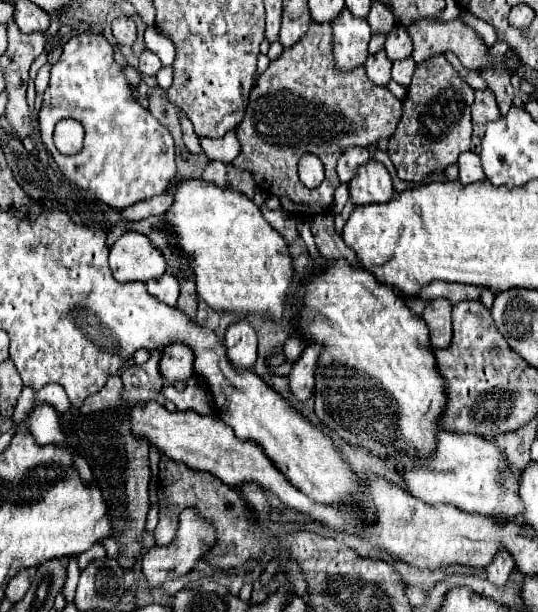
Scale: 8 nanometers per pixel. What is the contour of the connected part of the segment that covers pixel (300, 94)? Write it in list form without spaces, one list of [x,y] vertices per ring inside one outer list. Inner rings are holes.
[[[312,23],[304,39],[284,49],[280,59],[270,61],[268,69],[258,77],[250,93],[246,115],[236,129],[242,153],[232,165],[252,173],[260,189],[282,201],[284,211],[306,221],[330,211],[334,191],[340,185],[336,161],[344,149],[368,147],[382,137],[390,137],[402,113],[402,101],[386,87],[374,85],[362,65],[346,73],[338,71],[332,53],[332,37],[330,23]],[[304,153],[314,153],[324,163],[326,177],[316,189],[304,187],[298,179],[296,165]]]

